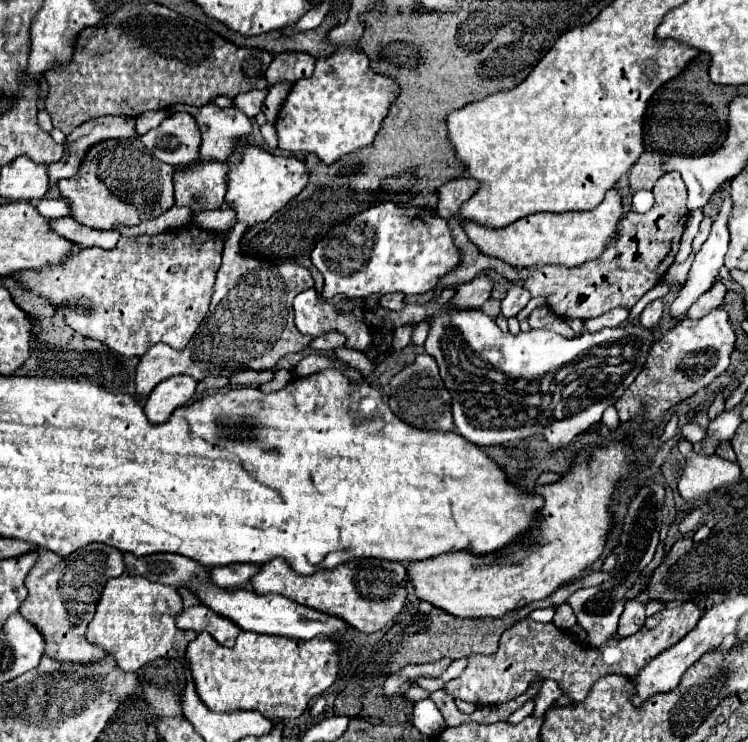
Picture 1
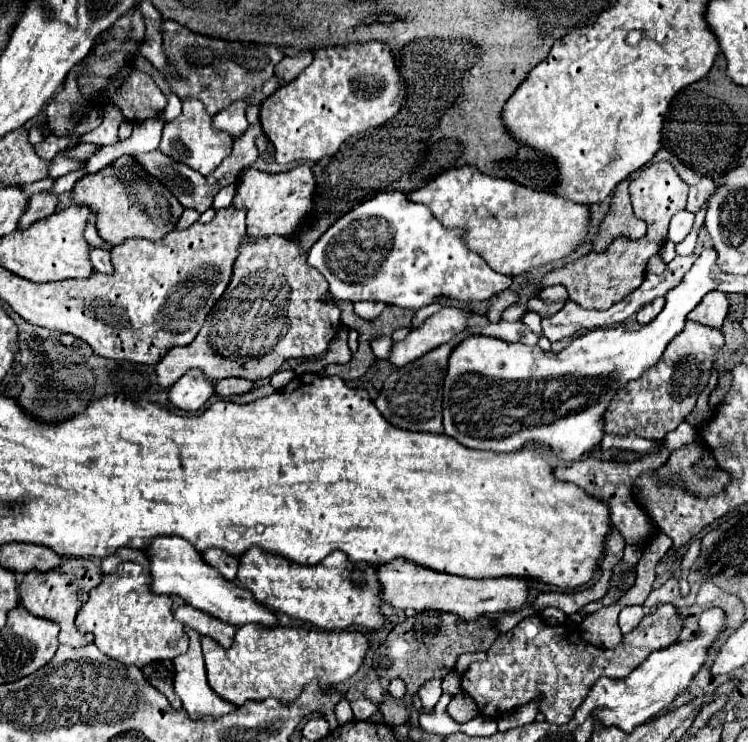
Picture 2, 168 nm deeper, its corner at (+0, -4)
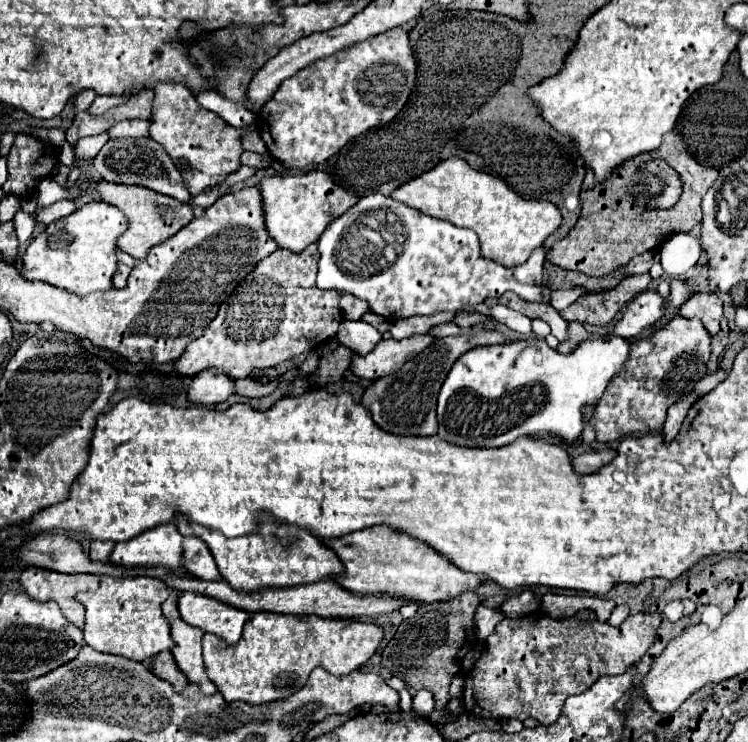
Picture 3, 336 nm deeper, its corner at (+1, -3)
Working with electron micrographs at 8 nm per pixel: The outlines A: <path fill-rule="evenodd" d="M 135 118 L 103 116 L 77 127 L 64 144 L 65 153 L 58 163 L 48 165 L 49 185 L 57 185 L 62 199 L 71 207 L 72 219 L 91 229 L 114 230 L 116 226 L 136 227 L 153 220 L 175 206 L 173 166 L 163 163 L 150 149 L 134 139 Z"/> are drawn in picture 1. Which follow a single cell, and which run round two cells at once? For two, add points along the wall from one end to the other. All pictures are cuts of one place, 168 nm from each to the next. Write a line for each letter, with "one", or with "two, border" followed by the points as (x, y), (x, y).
A: two, border (133, 138), (108, 139), (95, 144), (84, 155), (77, 170), (57, 185)

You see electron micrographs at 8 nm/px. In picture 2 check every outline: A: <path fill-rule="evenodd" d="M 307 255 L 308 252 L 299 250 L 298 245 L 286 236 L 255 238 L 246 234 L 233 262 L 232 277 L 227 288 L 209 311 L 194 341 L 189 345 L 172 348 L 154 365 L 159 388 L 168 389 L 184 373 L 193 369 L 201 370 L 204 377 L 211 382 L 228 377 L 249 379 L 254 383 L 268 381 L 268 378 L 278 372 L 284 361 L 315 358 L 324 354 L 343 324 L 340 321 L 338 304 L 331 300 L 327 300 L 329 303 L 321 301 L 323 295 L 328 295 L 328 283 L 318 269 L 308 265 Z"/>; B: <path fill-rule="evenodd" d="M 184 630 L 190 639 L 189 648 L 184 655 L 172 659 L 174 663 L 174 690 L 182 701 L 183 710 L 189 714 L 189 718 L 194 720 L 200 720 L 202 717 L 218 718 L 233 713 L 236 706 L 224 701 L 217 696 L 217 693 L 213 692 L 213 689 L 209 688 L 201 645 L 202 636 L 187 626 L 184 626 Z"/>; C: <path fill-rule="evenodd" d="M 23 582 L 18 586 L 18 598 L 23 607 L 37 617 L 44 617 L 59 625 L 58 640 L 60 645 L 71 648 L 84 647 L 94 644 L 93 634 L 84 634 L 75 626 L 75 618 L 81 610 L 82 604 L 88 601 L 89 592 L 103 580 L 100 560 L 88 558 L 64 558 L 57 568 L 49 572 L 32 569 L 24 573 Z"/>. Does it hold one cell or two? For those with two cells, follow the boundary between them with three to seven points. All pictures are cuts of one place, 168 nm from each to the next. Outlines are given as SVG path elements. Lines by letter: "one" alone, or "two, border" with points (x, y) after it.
A: one
B: one
C: one

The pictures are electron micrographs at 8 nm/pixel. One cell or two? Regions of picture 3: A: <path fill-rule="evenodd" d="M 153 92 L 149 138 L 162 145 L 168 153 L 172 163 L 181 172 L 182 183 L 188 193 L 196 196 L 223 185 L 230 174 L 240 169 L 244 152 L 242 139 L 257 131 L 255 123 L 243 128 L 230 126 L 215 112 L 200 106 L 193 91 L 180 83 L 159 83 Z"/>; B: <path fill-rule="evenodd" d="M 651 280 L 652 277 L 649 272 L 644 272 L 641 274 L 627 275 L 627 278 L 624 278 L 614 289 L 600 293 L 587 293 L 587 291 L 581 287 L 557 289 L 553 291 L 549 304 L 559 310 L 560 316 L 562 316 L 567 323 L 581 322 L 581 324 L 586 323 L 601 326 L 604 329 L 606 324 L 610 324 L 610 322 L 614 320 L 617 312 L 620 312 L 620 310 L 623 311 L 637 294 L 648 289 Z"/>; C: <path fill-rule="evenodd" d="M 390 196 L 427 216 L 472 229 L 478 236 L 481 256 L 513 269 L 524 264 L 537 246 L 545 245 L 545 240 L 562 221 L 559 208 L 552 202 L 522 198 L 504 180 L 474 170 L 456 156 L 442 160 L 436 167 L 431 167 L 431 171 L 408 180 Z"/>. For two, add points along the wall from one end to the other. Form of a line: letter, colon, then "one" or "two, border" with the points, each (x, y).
A: one
B: two, border (586, 293), (565, 308), (559, 310)
C: one

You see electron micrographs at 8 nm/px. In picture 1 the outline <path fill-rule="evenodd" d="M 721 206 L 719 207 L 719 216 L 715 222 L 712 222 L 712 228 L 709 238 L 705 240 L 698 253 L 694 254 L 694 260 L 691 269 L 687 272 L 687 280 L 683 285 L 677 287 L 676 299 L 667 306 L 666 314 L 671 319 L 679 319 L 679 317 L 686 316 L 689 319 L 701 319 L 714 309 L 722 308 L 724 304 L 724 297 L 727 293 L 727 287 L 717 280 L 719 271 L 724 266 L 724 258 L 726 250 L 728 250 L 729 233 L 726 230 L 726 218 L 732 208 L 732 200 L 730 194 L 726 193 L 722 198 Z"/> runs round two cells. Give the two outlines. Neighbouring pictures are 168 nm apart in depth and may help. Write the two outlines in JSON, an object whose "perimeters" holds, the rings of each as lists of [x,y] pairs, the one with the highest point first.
{"perimeters":[[[[726,193],[722,198],[721,206],[719,207],[719,216],[715,222],[712,222],[712,228],[709,238],[705,240],[698,253],[694,254],[694,260],[691,265],[691,269],[687,272],[687,280],[683,285],[677,287],[676,299],[667,306],[666,314],[671,319],[679,319],[679,317],[686,316],[687,310],[691,305],[703,295],[705,292],[709,292],[709,289],[713,288],[716,284],[720,269],[724,266],[724,258],[726,250],[728,250],[729,233],[726,230],[726,218],[732,208],[732,200],[730,200],[730,194]]],[[[717,280],[716,284],[713,285],[709,292],[703,293],[690,309],[687,310],[686,317],[689,319],[701,319],[709,312],[713,312],[714,309],[722,308],[724,304],[724,297],[727,293],[727,287],[720,281]]]]}

